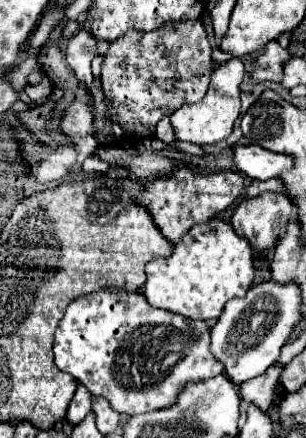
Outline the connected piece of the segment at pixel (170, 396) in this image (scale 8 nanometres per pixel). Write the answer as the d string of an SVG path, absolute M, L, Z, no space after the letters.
M101 290L97 294L81 296L67 306L65 316L55 330L53 354L55 366L61 372L71 374L79 384L87 386L93 396L107 398L115 412L131 416L167 408L175 404L179 390L187 382L213 378L223 372L223 366L209 352L209 336L211 330L203 320L187 320L179 314L147 306L141 292Z

